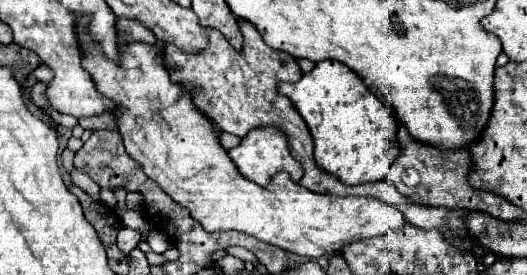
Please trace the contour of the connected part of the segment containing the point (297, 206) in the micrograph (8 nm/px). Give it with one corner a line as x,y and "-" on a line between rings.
83,16
77,18
77,42
81,46
81,66
91,74
97,90
111,98
117,108
113,110
115,122
119,128
119,134
123,138
127,154
135,162
141,164
143,172
155,180
175,202
185,206
191,216
209,232
217,230
237,230
249,236
259,238
261,242
273,244
281,250
293,252
297,256
307,256
307,258
321,258
323,254
335,254
341,250
345,244
365,240
365,238
375,238
391,230
399,230
405,226
403,214
395,208
389,206
377,198
365,198
365,196
331,196
331,194
315,194
311,190
305,190
297,182
289,178
285,172
277,172
273,180
267,186
259,186
247,178
243,178
223,146
217,140
215,126
207,122
205,116
199,114
199,110
193,104
191,94
171,82
169,78
169,68
163,62
163,48
155,44
145,44
145,42
123,42
117,40
119,48
119,62
109,60
101,46
93,42
93,38
87,34
91,18

